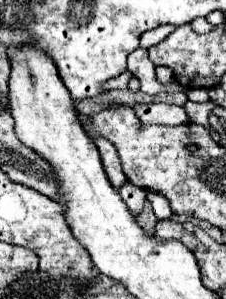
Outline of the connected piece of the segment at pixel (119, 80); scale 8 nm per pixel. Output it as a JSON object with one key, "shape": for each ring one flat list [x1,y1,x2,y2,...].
{"shape":[[128,70,124,72,124,74,120,74,120,76,116,76,116,78,112,78,112,80,108,80,108,82,104,82,102,84,102,88,104,90,114,90,114,88,126,88,126,84,128,84,128,80,132,78,132,74,128,74]]}

